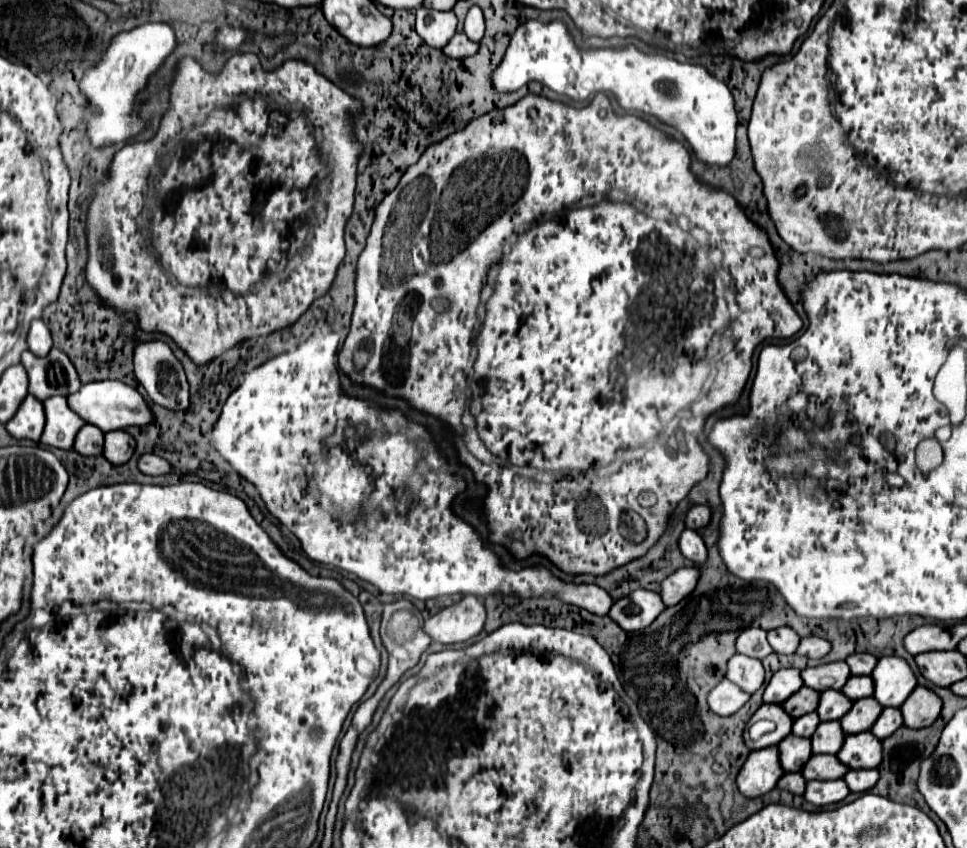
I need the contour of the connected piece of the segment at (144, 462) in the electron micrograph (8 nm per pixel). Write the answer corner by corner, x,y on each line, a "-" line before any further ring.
151,453
141,455
139,461
137,461
137,467
145,475
163,475
163,473
171,471
171,465
165,463
165,459
161,459
157,455
151,455

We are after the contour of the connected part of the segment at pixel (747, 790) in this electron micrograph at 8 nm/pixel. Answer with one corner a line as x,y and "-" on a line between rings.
777,747
751,751
737,775
737,787
741,795
745,795
747,799
761,797
777,785
777,779
781,775
783,775
783,769
779,765

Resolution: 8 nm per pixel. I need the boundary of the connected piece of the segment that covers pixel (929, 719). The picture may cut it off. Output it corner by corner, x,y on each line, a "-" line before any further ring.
915,687
915,691
901,705
903,721
907,727
921,729
931,725
941,711
941,699
927,687

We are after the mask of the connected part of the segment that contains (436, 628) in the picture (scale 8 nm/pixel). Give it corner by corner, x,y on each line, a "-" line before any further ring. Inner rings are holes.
463,597
459,603
445,607
429,617
423,625
425,633
443,645
463,643
479,635
485,623
485,607
479,597

